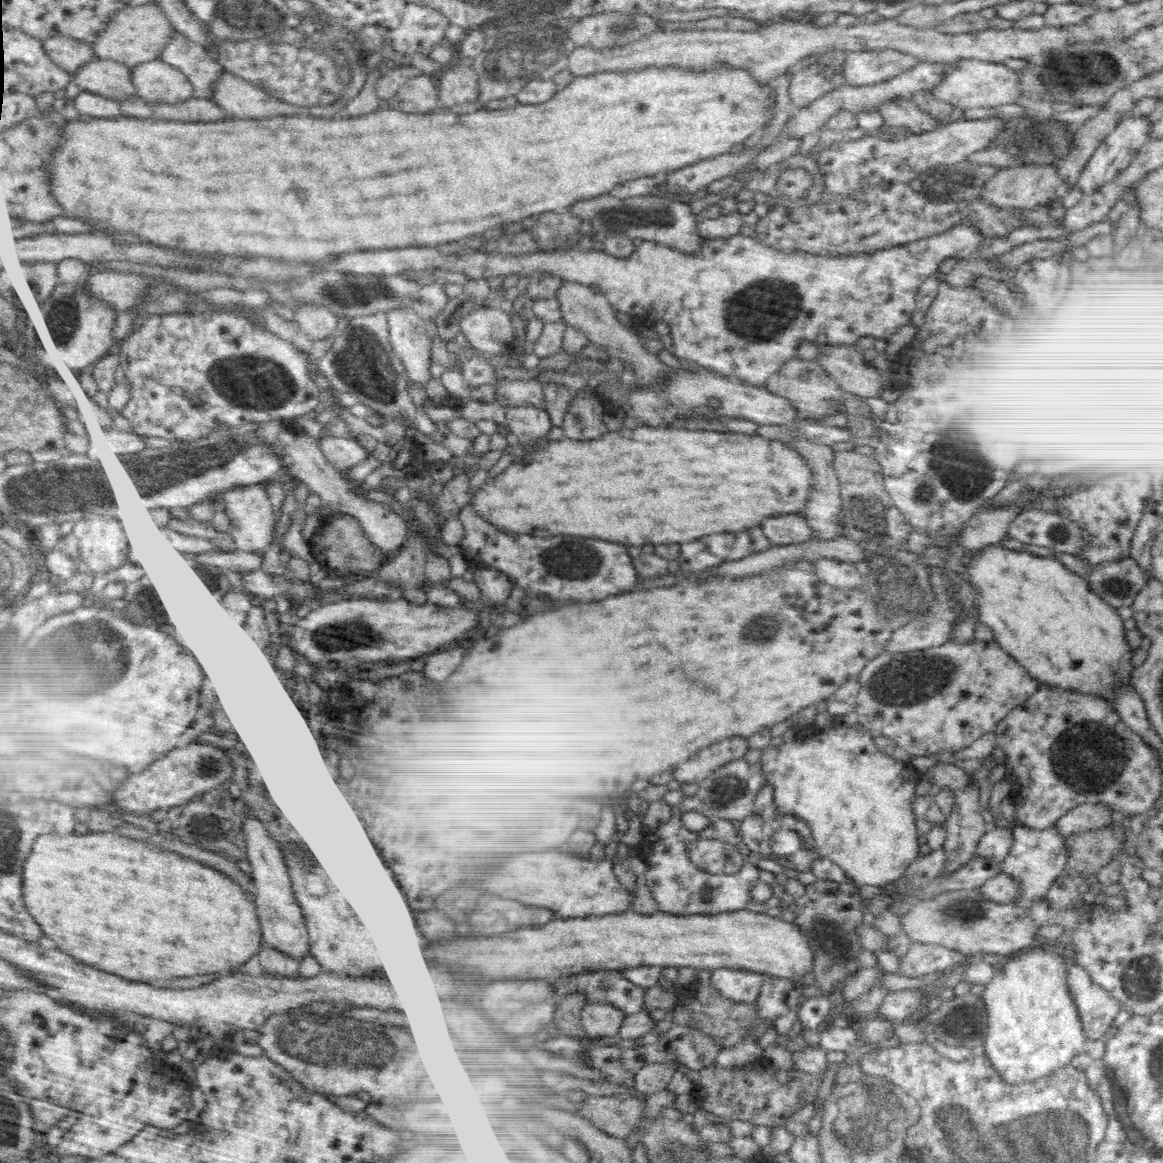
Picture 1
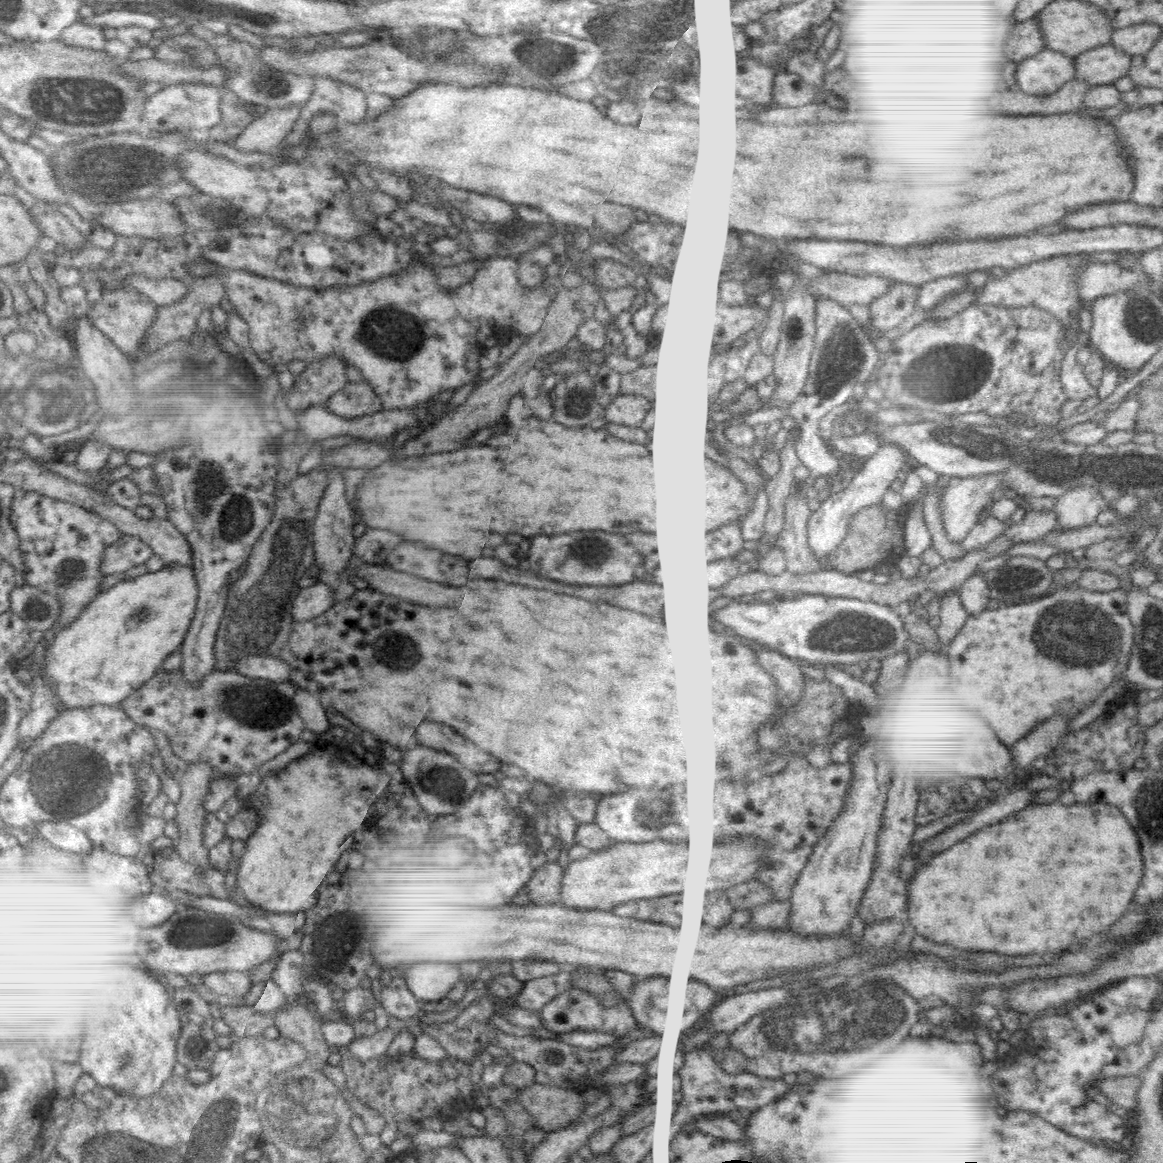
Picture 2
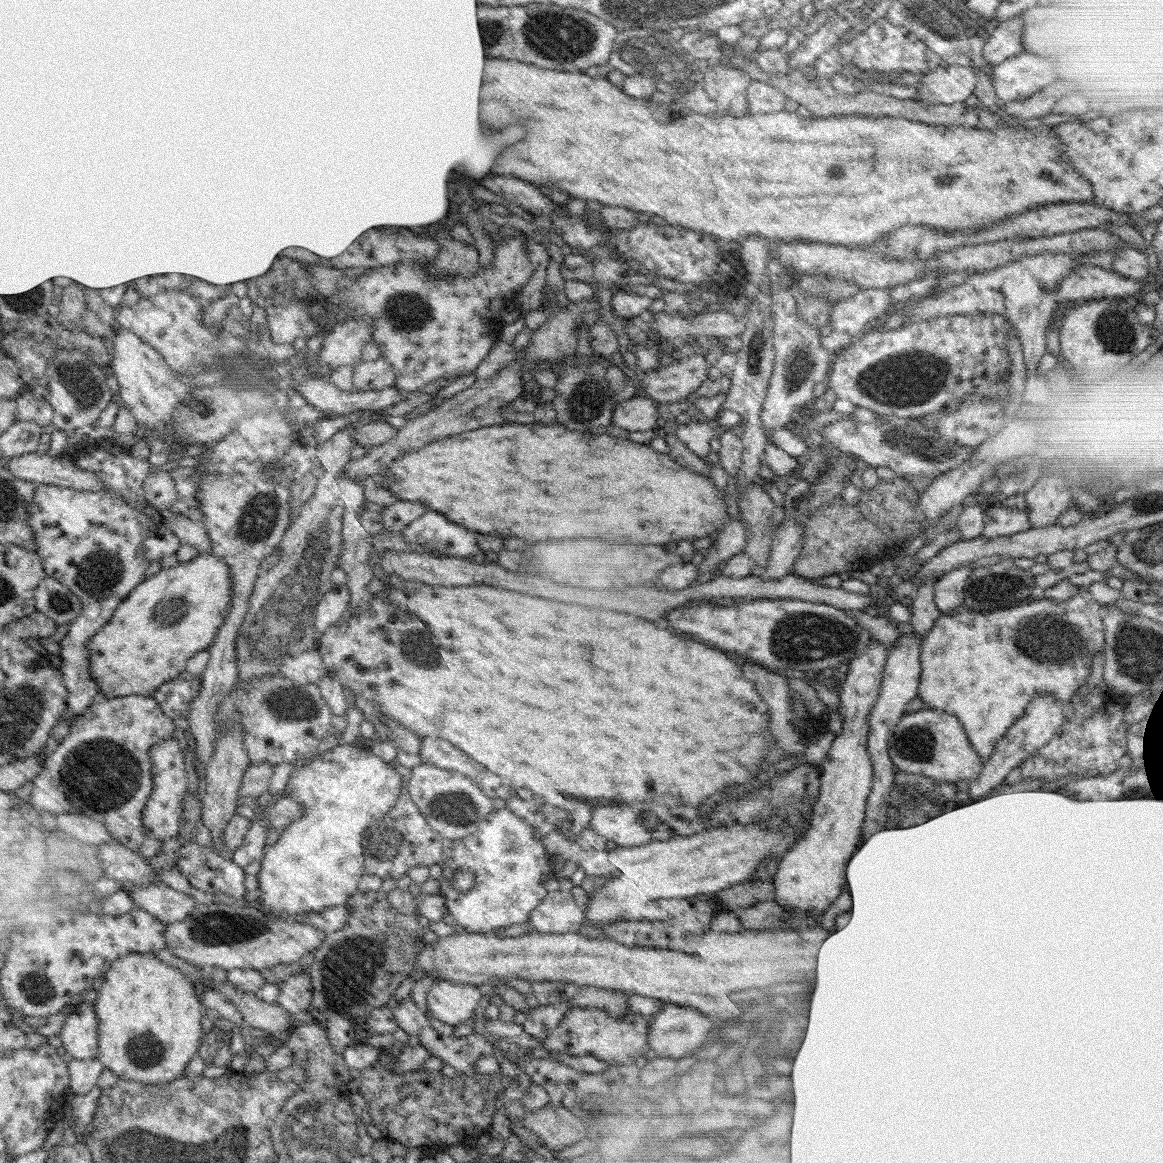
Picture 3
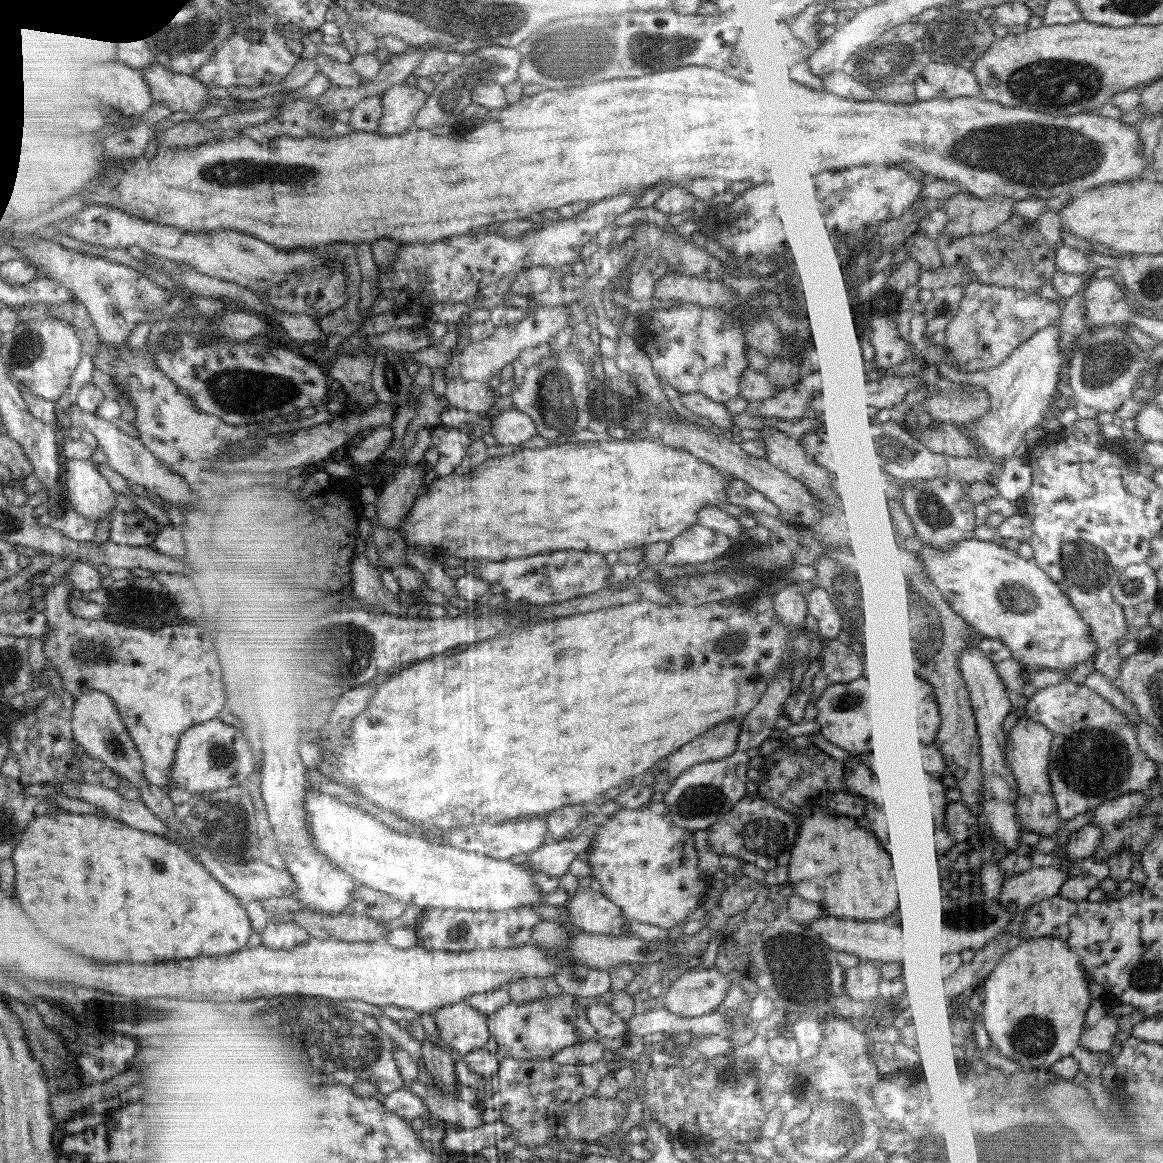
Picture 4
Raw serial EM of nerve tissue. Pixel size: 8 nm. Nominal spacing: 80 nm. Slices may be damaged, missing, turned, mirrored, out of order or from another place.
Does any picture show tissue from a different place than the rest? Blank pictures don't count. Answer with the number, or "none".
none

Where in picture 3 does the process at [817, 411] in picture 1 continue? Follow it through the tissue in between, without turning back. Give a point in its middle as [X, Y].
[373, 375]

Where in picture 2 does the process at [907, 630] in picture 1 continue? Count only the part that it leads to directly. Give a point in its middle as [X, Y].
[268, 669]

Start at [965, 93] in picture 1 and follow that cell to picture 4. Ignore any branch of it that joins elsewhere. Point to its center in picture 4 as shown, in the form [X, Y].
[945, 80]

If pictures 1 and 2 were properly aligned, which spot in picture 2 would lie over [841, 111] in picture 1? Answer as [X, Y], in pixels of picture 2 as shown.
[317, 136]

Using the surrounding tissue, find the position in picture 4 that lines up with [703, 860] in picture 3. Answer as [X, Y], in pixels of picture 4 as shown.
[428, 874]

